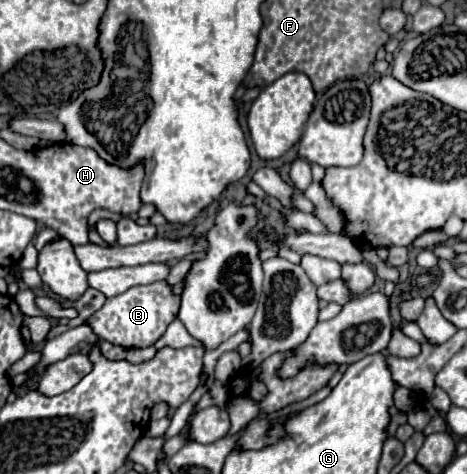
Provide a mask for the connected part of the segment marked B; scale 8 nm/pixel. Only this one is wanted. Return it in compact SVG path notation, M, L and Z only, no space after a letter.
M164 280L148 286L134 286L124 294L108 298L106 304L86 320L86 324L102 340L120 344L124 348L132 348L132 346L144 348L144 346L152 346L164 334L166 326L176 318L178 302L180 298L172 294L172 288Z

